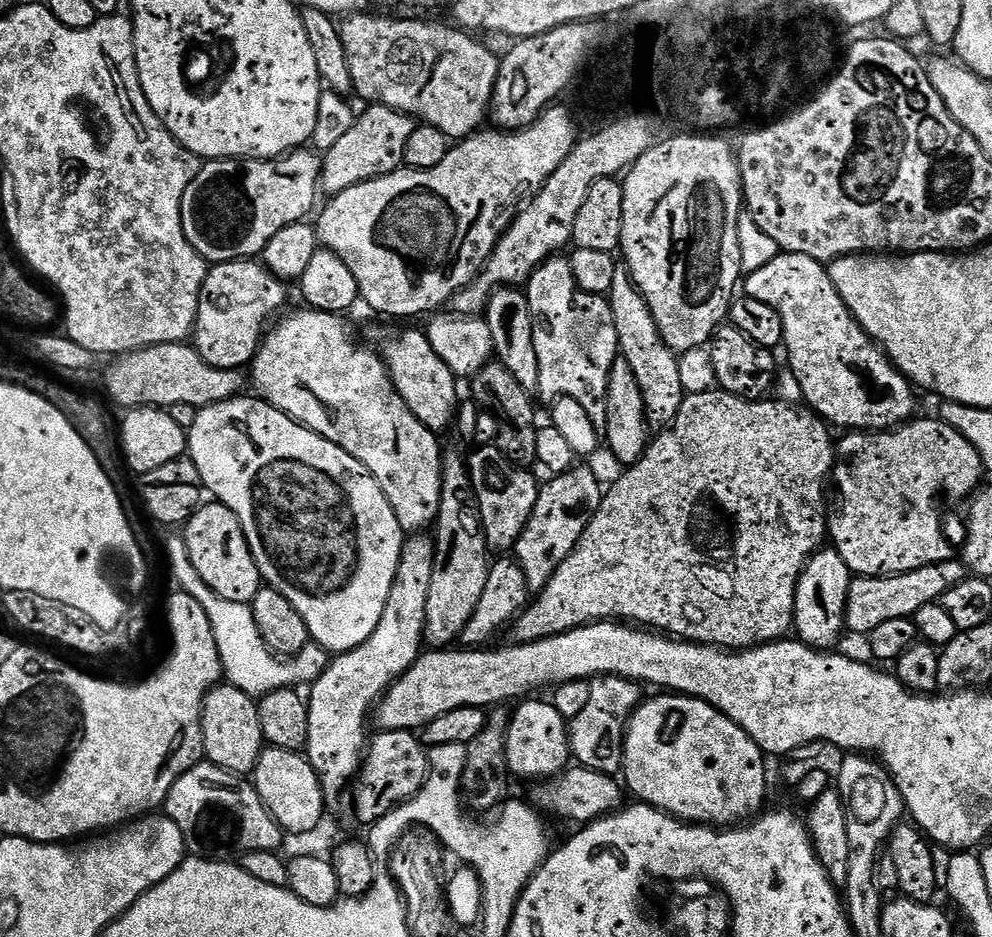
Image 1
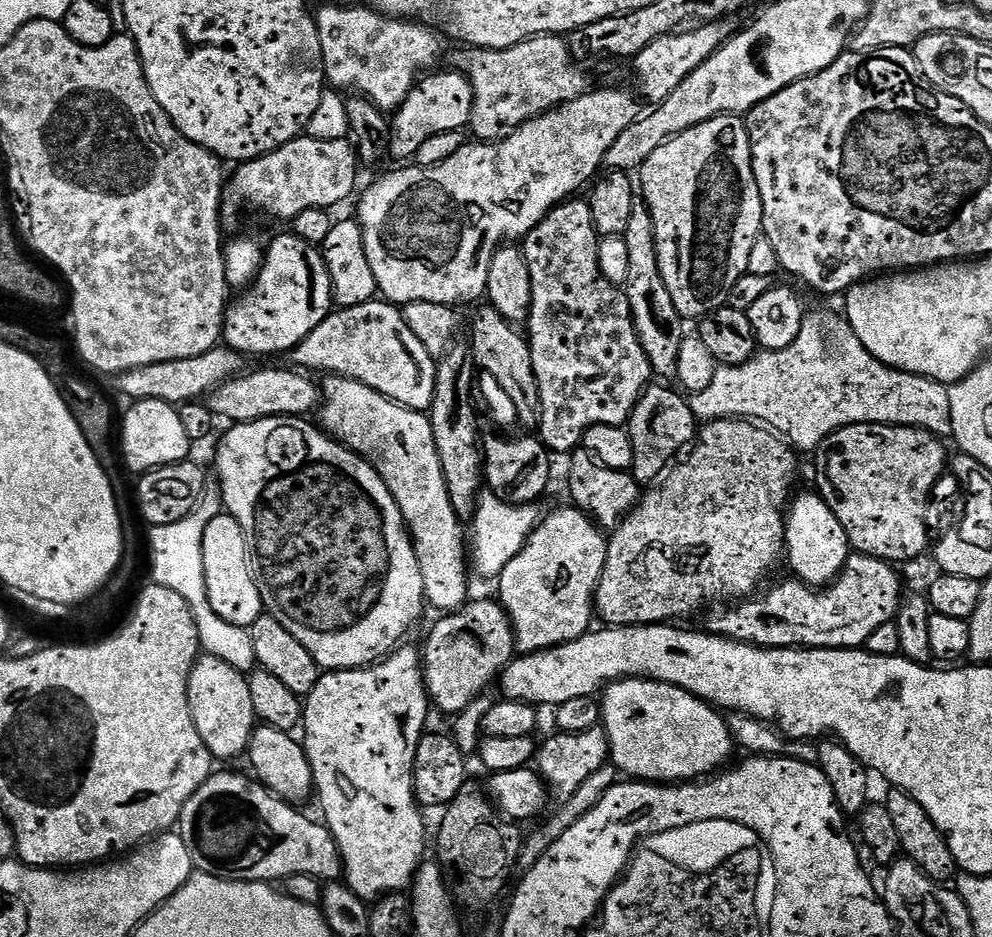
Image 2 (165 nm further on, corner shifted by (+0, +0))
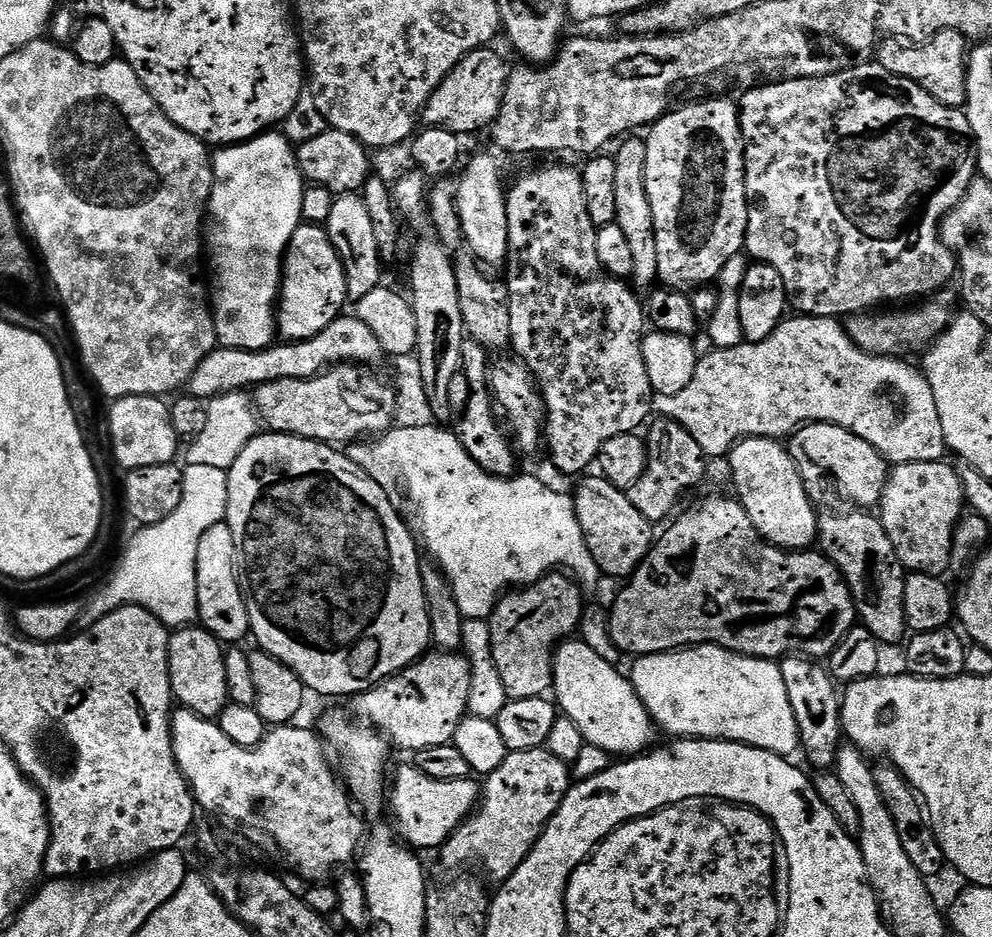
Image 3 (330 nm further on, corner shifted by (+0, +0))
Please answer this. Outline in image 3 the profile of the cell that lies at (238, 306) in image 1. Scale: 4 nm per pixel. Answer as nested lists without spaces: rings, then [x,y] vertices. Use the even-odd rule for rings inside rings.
[[[301,222],[294,230],[292,241],[284,253],[284,267],[280,281],[280,295],[276,310],[276,326],[279,335],[285,341],[309,340],[314,334],[322,334],[330,322],[334,322],[345,311],[344,304],[349,303],[346,290],[346,274],[342,266],[342,258],[338,250],[334,250],[334,242],[330,242],[327,227]]]

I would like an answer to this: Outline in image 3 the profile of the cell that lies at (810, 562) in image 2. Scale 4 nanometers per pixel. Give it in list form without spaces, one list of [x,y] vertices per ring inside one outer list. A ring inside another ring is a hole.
[[[746,436],[736,441],[726,463],[732,471],[735,495],[760,536],[785,550],[808,550],[817,543],[817,505],[806,494],[796,461],[780,440],[772,440],[769,436]]]

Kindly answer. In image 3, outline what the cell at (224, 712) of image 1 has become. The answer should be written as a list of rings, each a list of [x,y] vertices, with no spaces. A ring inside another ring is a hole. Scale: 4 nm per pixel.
[[[203,626],[177,628],[168,637],[168,665],[173,697],[194,714],[216,720],[229,704],[226,686],[225,645]]]

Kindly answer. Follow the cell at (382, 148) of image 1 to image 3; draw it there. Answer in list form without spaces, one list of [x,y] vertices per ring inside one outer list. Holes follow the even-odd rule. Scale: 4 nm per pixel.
[[[485,46],[474,50],[470,54],[466,54],[466,58],[462,58],[462,62],[458,62],[458,66],[454,66],[454,70],[450,70],[450,74],[444,79],[442,86],[438,86],[438,90],[434,90],[434,94],[426,102],[422,120],[427,127],[448,128],[451,132],[465,134],[464,132],[476,132],[479,128],[487,129],[492,125],[502,110],[510,71],[510,64],[507,64],[494,49],[495,47]]]

